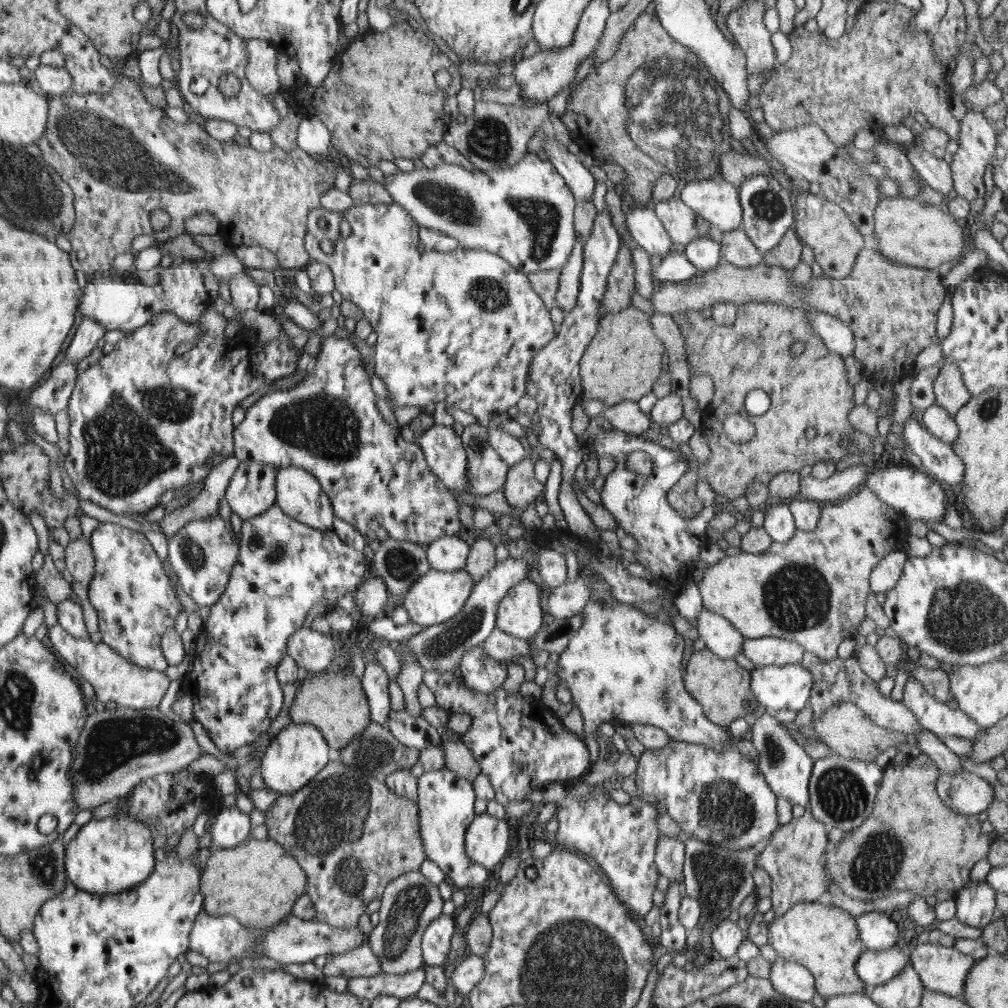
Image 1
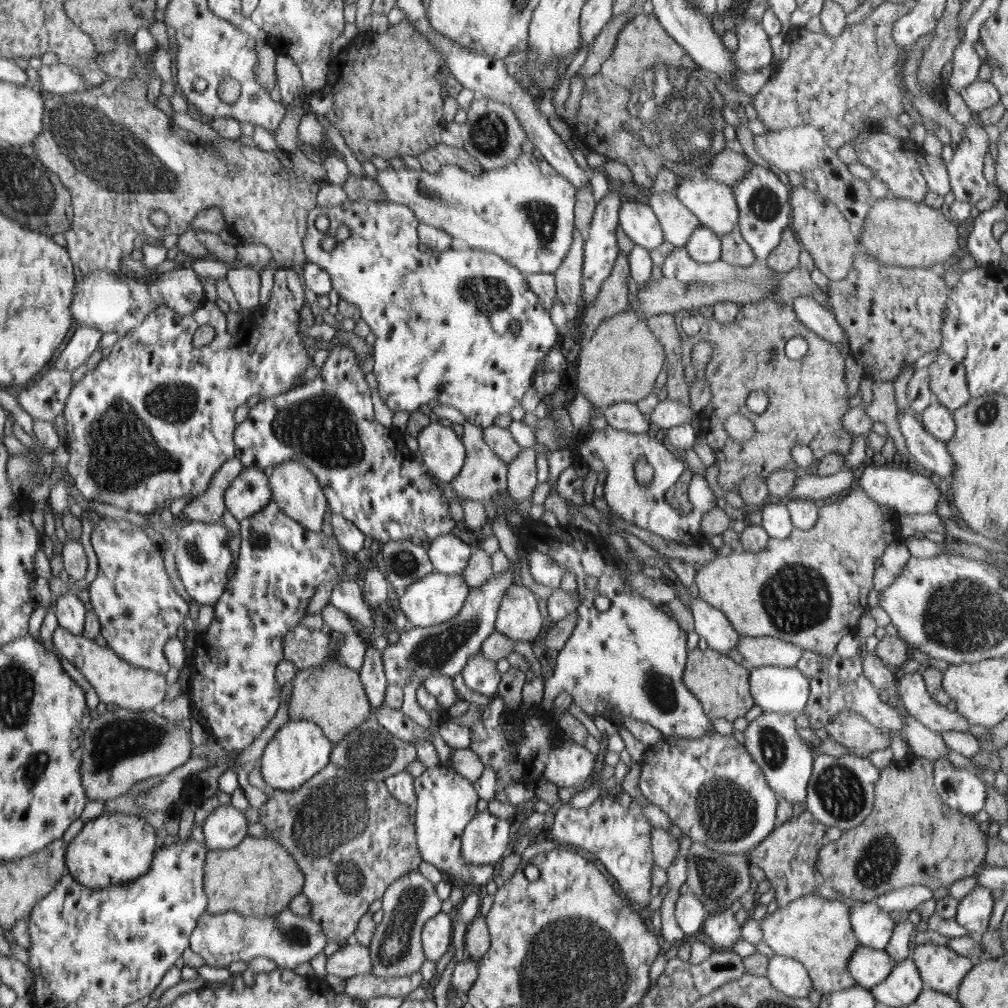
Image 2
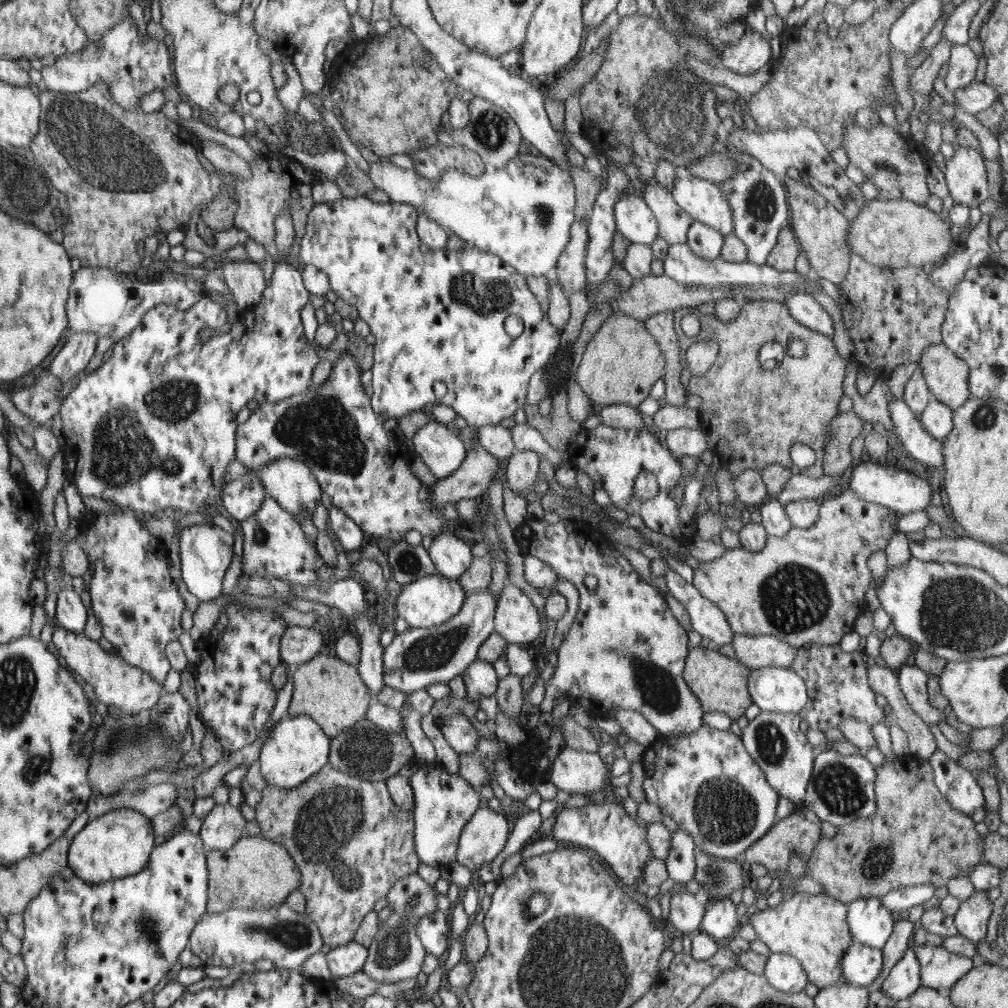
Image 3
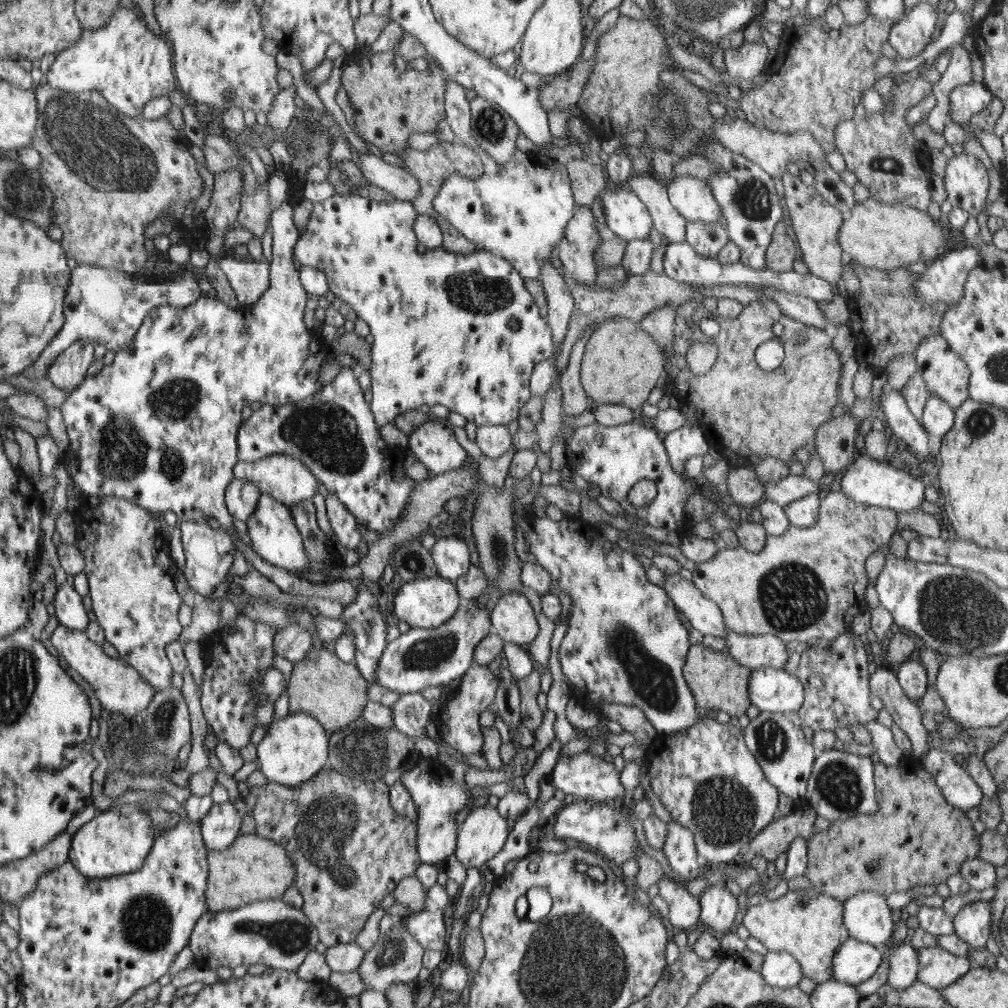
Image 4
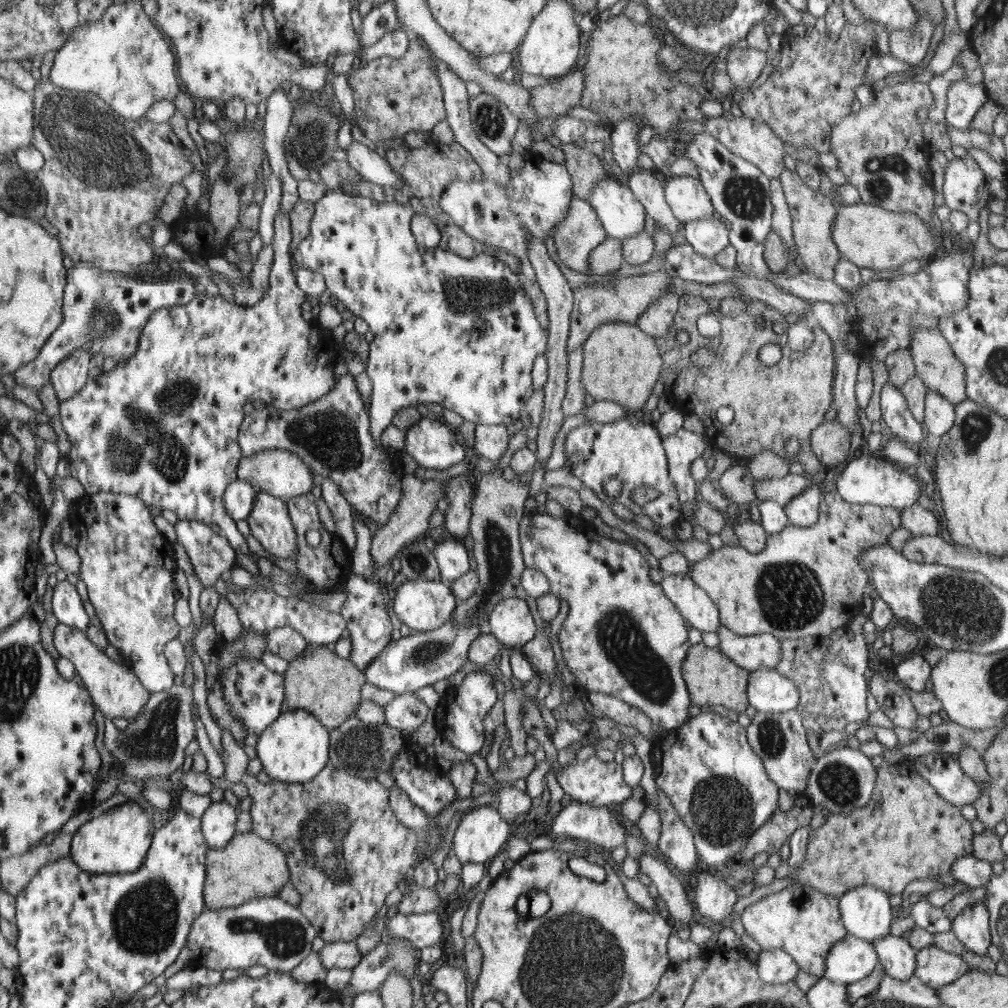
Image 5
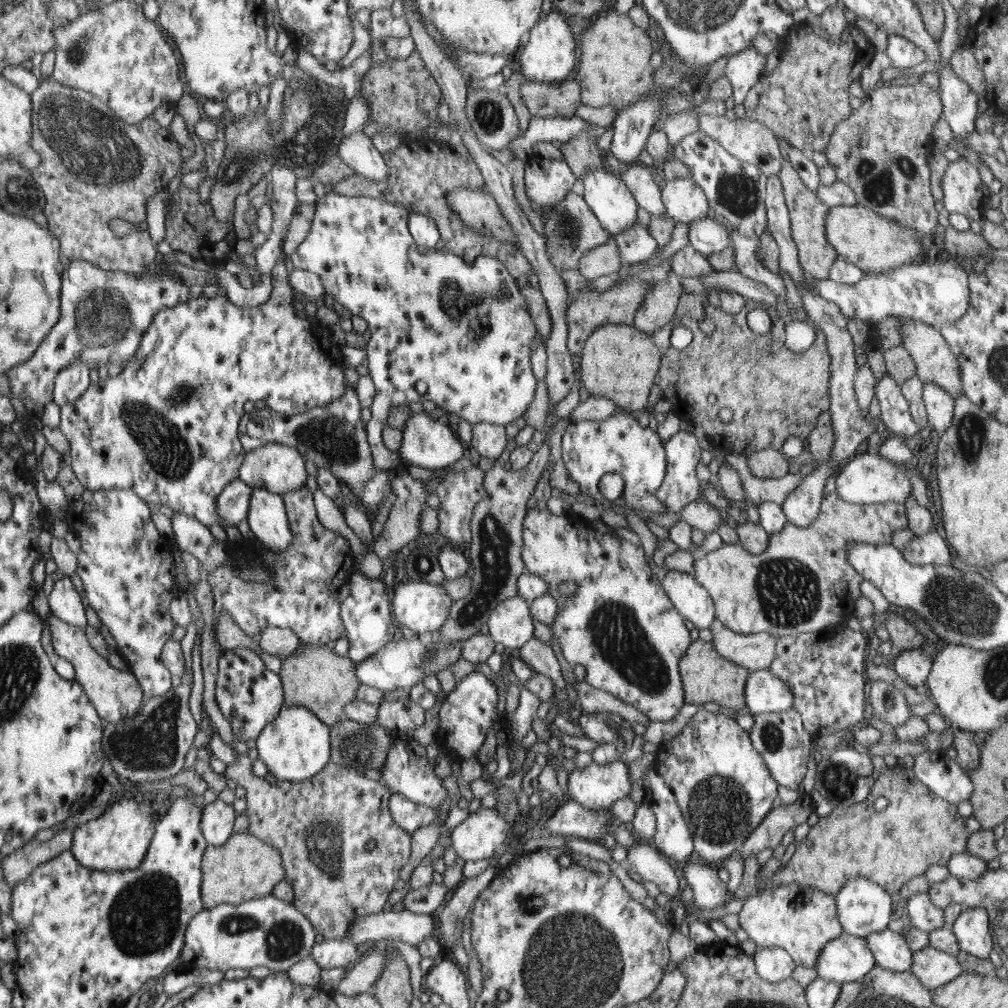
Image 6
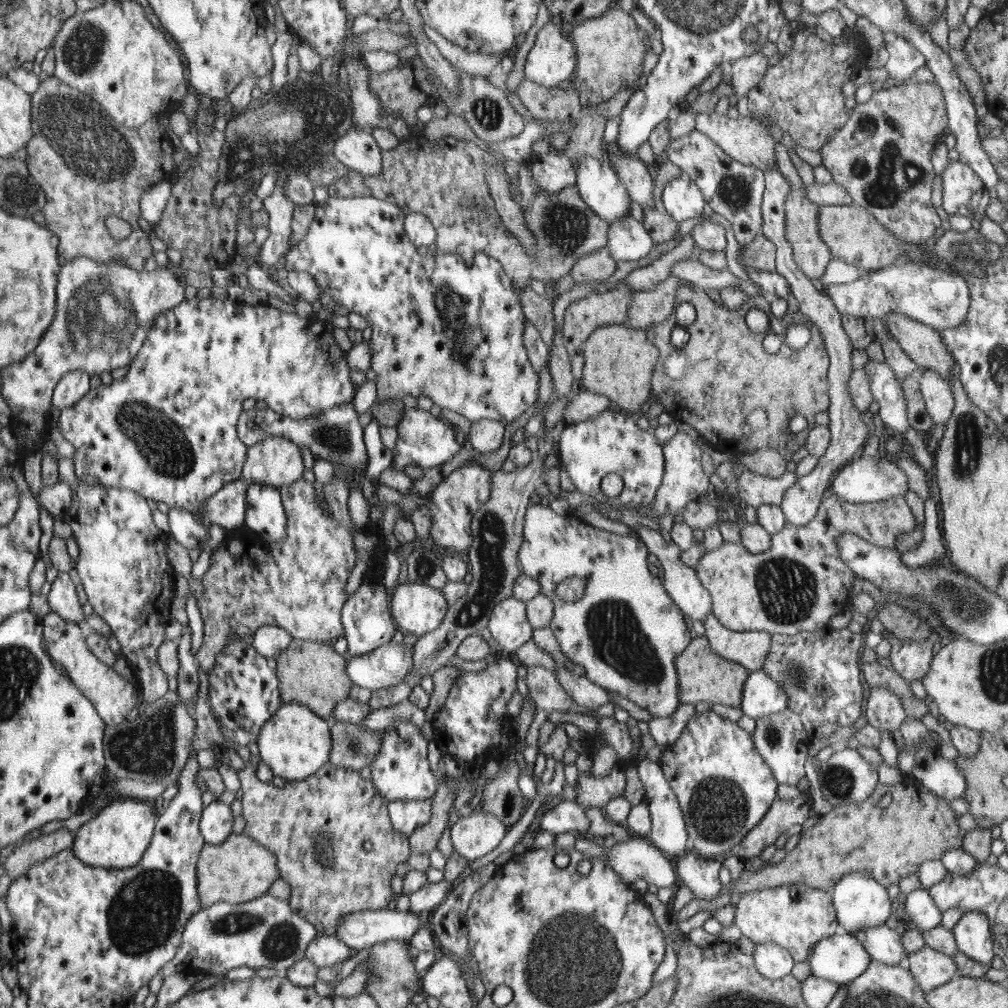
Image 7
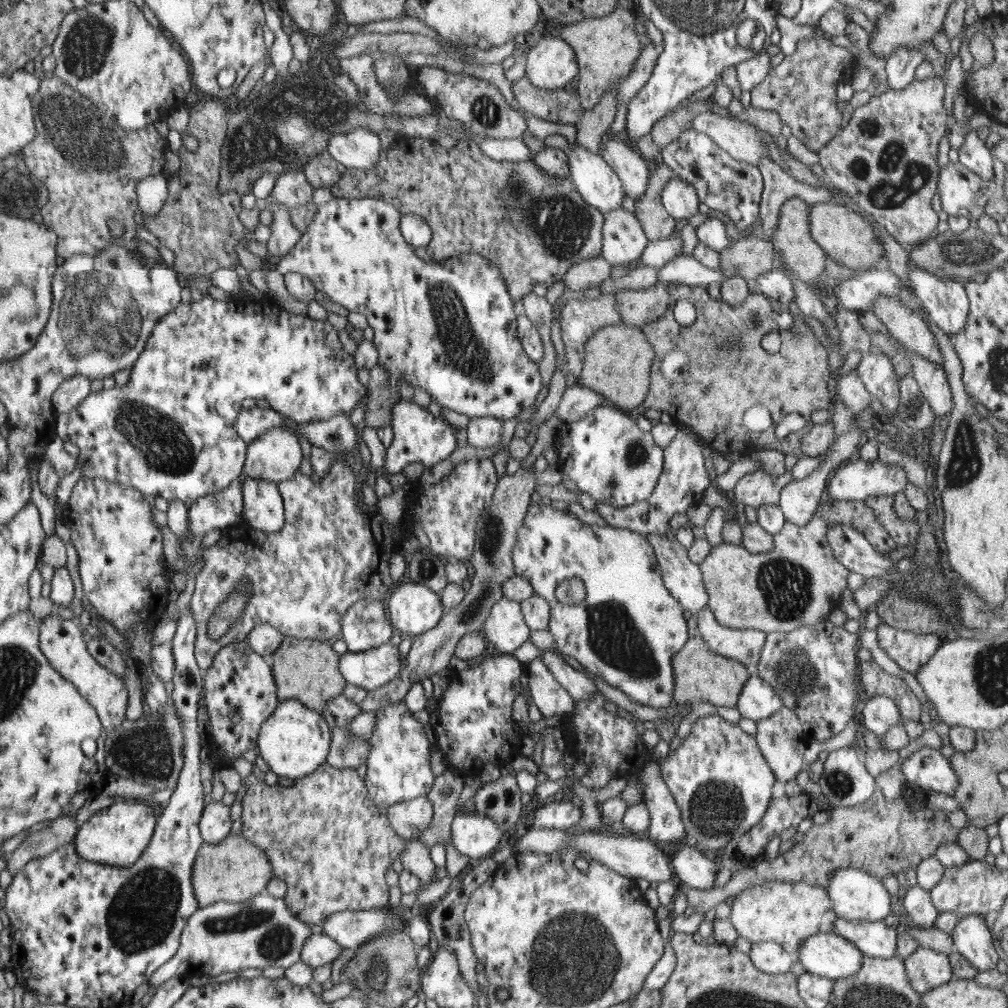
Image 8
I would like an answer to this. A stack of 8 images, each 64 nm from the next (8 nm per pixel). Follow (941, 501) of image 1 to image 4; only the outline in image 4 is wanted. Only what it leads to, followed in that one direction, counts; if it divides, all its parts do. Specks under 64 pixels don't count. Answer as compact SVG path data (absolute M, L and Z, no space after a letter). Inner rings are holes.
M864 454L854 460L842 473L841 490L856 502L888 508L901 513L921 508L922 502L925 500L924 490L926 490L927 484L925 479L912 472L908 473L908 471L898 469L884 460L874 459Z

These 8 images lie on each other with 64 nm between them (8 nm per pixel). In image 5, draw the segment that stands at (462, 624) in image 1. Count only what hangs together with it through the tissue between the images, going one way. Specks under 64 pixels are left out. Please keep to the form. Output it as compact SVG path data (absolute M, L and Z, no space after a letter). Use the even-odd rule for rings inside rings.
M449 621L434 630L413 631L409 636L391 640L363 672L374 686L390 690L396 695L414 693L424 686L432 687L434 682L447 680L452 674L464 668L464 664L468 662L470 644L486 632L486 629L480 629L484 623L486 622L462 627L462 625L456 625L454 621Z

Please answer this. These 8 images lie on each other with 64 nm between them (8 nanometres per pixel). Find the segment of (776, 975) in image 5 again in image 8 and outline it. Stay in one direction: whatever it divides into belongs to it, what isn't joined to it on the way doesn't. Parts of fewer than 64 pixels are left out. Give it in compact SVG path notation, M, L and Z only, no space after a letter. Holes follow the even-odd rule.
M774 941L752 943L750 958L754 966L766 974L781 974L789 972L794 957Z

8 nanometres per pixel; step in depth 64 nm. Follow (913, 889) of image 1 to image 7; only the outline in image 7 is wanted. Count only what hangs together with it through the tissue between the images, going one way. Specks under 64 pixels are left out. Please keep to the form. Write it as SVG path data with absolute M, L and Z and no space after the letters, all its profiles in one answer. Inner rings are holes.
M905 775L894 786L881 785L874 788L872 795L861 803L833 807L819 818L819 822L812 828L801 833L800 841L796 847L788 852L781 862L776 864L764 864L760 870L742 870L740 880L734 886L734 893L746 893L750 890L763 890L775 888L781 885L795 885L801 883L814 889L832 892L834 886L848 872L862 872L870 876L886 889L892 885L898 885L902 878L908 874L916 874L921 864L926 860L938 860L944 852L962 849L964 833L958 825L957 815L946 799L938 797L915 778ZM890 795L892 800L886 808L880 808L880 798Z

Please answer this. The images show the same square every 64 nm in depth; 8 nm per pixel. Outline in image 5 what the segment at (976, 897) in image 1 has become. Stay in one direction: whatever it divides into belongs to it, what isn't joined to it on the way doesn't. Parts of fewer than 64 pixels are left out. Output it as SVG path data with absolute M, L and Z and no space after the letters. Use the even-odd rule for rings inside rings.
M979 902L964 907L952 920L951 931L962 941L965 950L983 955L993 943L989 927L989 912Z

